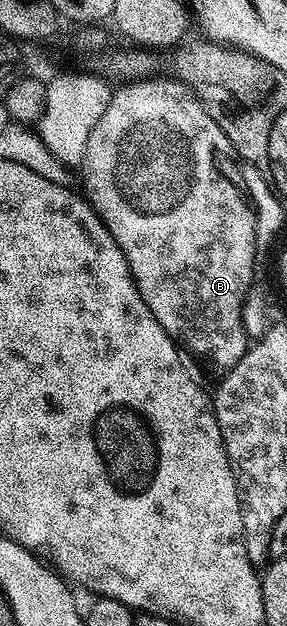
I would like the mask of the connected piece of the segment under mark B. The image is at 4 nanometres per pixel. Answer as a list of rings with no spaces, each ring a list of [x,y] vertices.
[[[152,77],[140,79],[134,83],[124,83],[112,94],[109,109],[105,109],[105,113],[101,113],[101,121],[97,121],[97,125],[93,125],[93,133],[89,133],[89,141],[85,145],[81,164],[81,172],[83,171],[81,191],[123,251],[131,270],[131,276],[135,279],[135,284],[145,305],[149,305],[153,317],[157,317],[157,321],[163,326],[165,333],[169,333],[180,348],[188,347],[193,354],[200,355],[201,358],[208,359],[211,363],[216,363],[220,369],[226,369],[237,365],[237,361],[241,361],[241,357],[247,352],[249,346],[249,336],[243,327],[243,302],[247,300],[248,294],[252,290],[251,278],[255,275],[255,254],[257,254],[255,212],[237,183],[237,188],[235,188],[234,181],[219,168],[219,155],[230,156],[232,154],[231,142],[229,137],[225,137],[221,125],[217,125],[217,121],[213,121],[213,117],[209,117],[209,113],[203,108],[203,102],[196,97],[194,91],[186,83],[175,77],[163,78]]]

